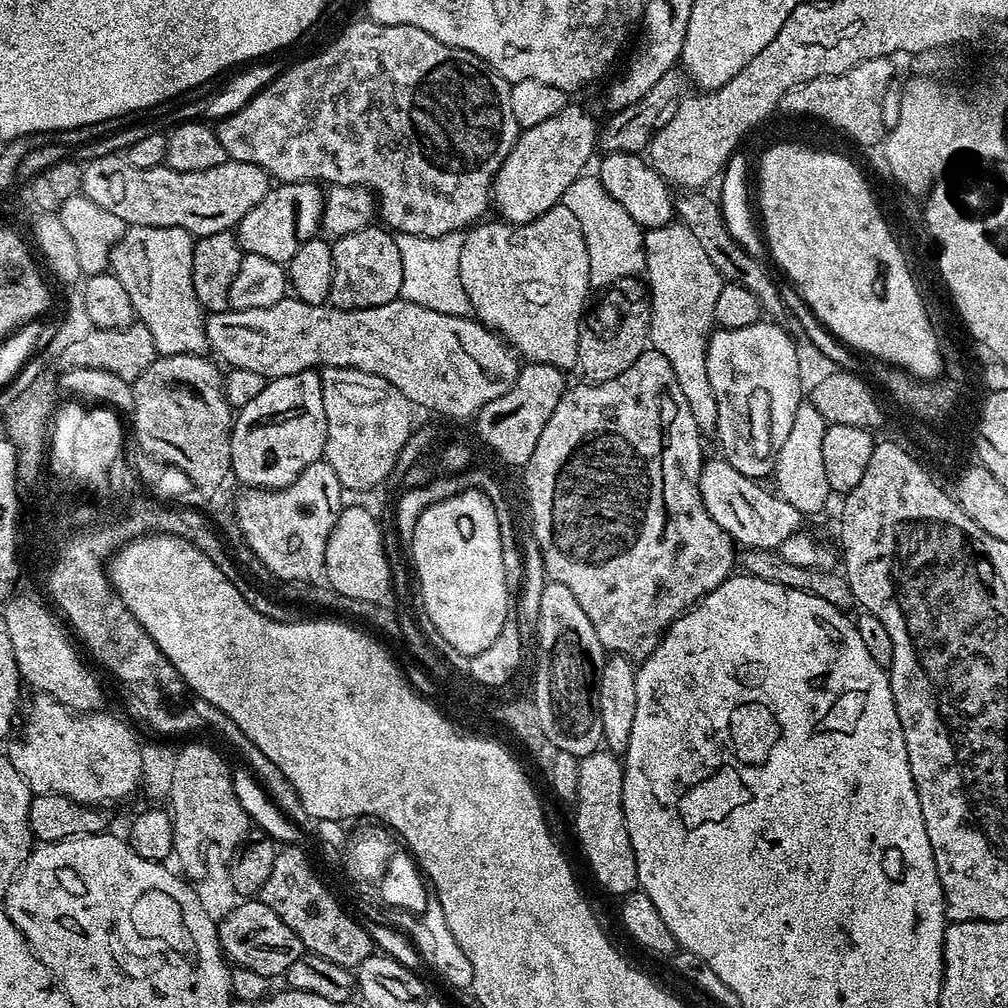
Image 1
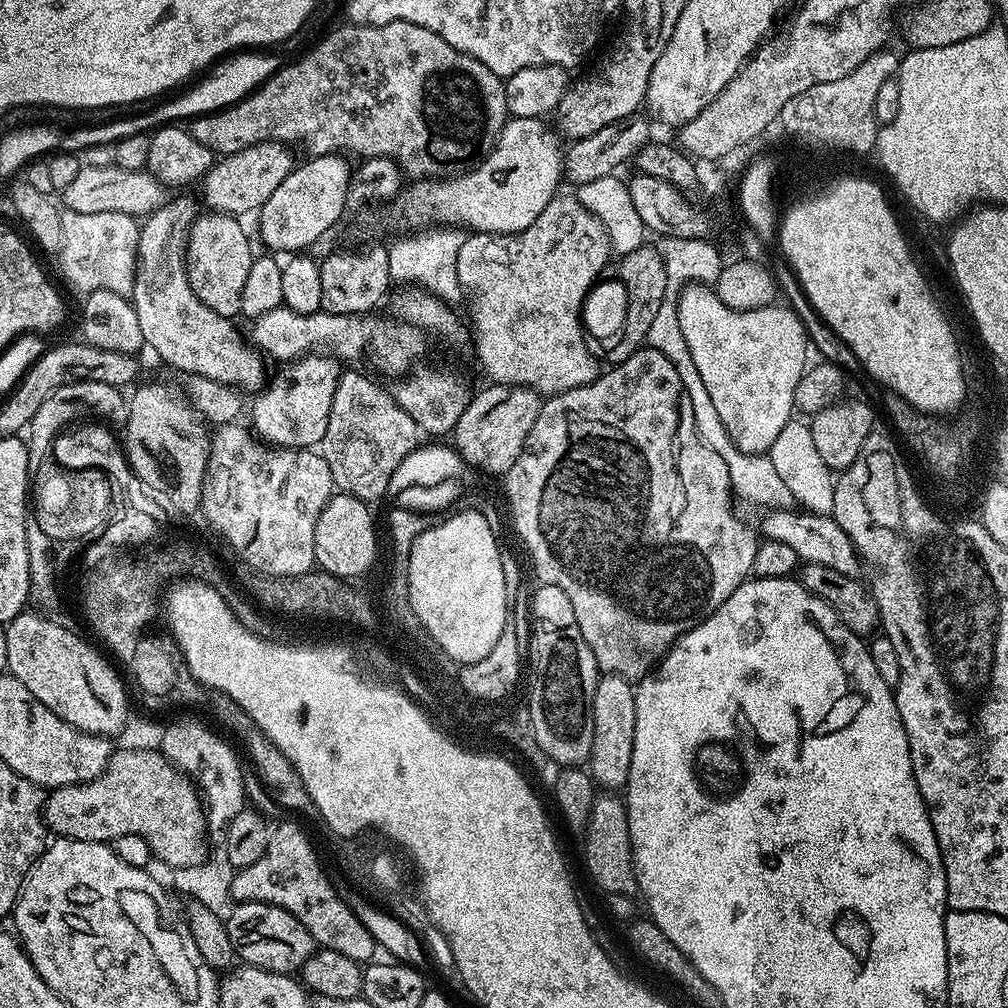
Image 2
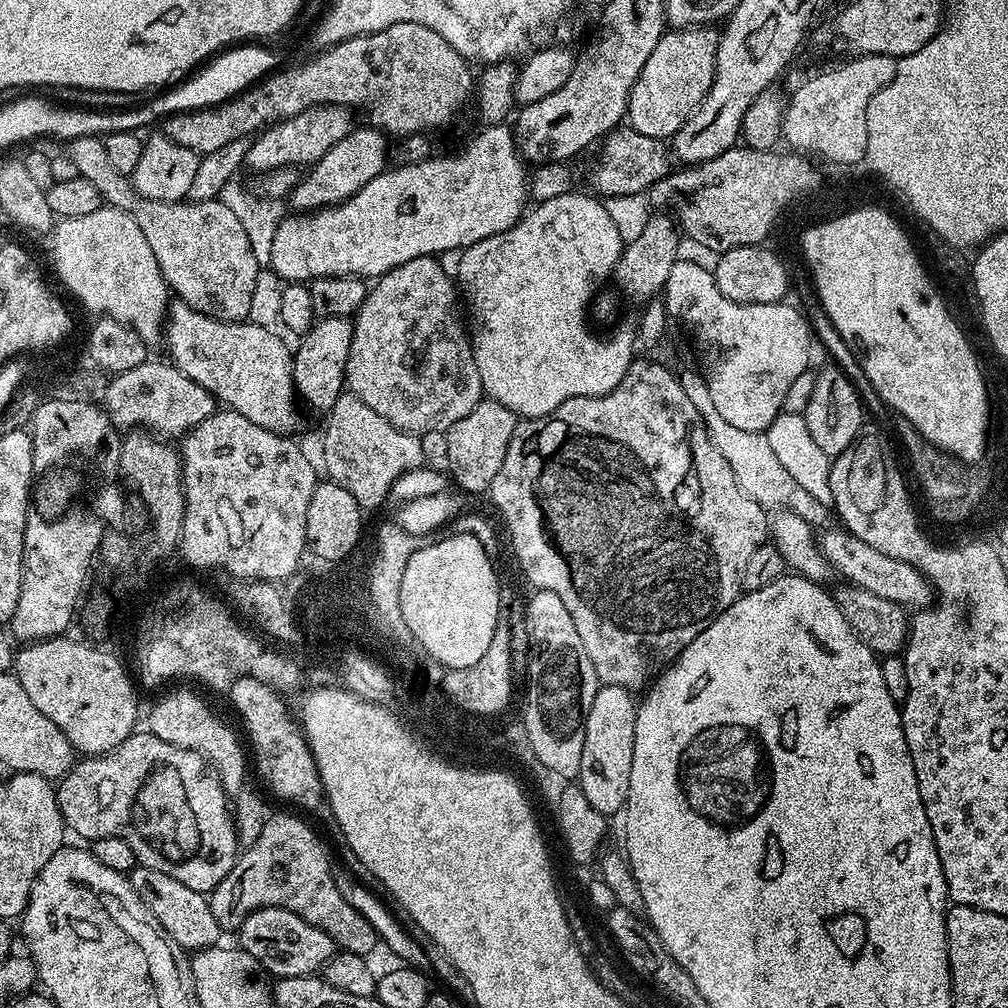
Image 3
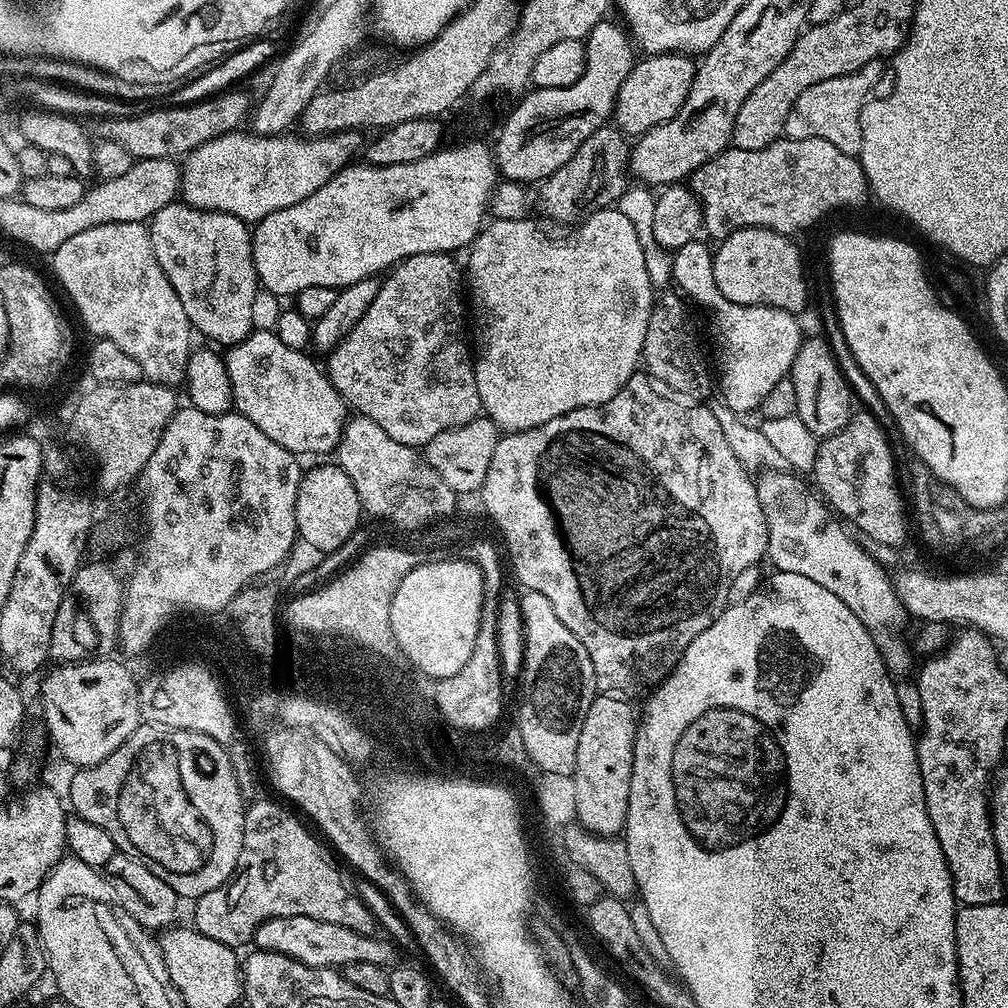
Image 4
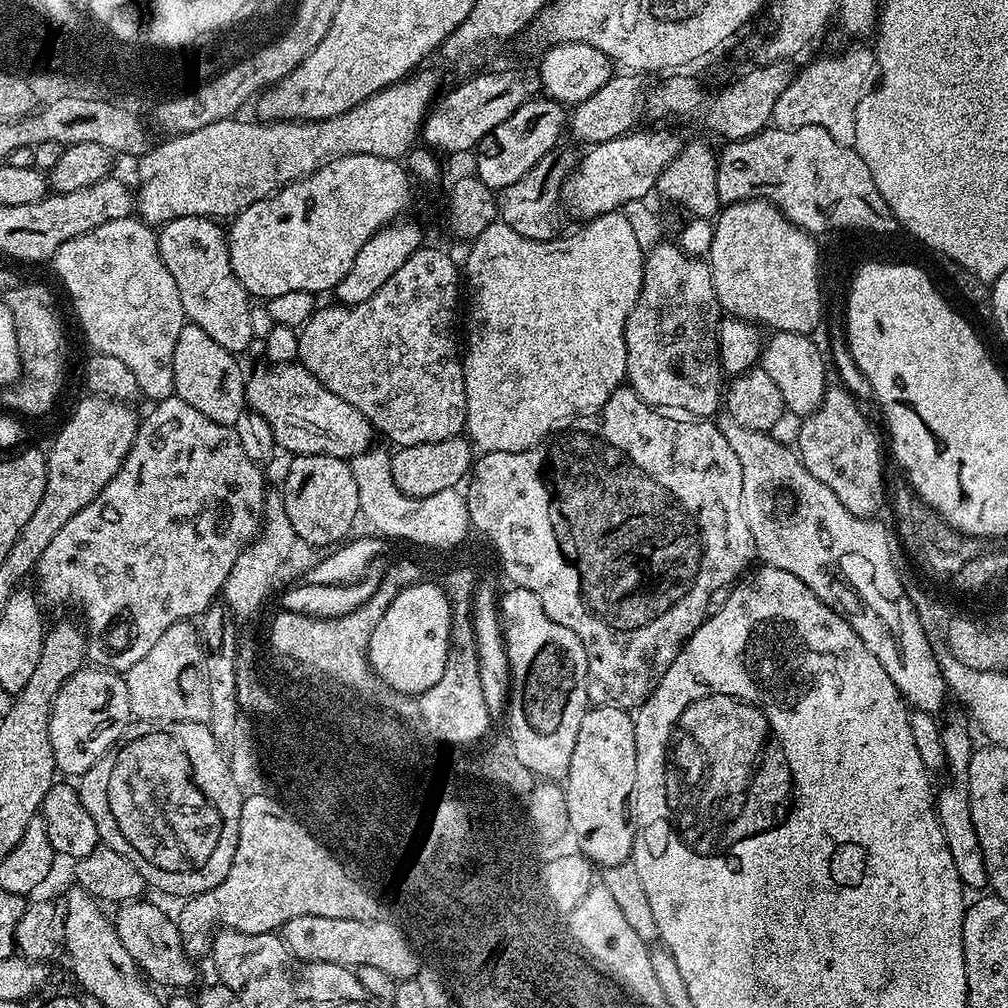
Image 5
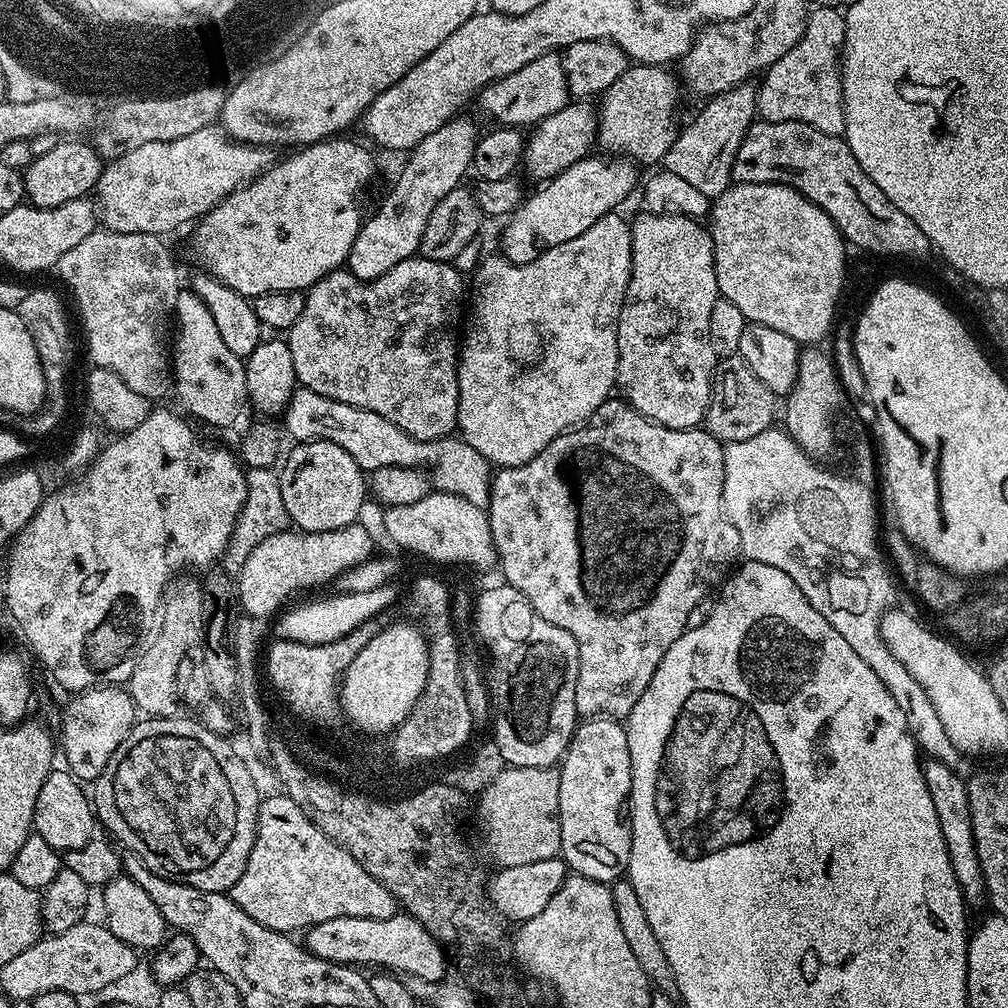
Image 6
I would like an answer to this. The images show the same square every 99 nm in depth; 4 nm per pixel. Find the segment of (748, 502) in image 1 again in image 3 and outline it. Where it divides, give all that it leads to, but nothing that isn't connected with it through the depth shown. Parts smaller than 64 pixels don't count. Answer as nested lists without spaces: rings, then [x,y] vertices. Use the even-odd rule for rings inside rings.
[[[844,528],[827,529],[822,535],[821,552],[827,558],[828,564],[838,574],[840,572],[844,576],[842,578],[845,581],[855,584],[858,588],[869,590],[872,594],[886,598],[887,601],[892,601],[903,608],[912,607],[912,610],[919,610],[933,603],[934,590],[931,584],[912,564],[882,554],[880,550],[862,542]]]

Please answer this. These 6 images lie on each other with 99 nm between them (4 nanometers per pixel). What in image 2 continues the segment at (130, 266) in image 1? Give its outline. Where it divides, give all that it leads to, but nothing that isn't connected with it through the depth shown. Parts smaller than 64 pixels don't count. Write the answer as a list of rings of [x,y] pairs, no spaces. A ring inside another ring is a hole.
[[[172,198],[140,224],[136,282],[130,299],[142,326],[142,338],[149,349],[152,347],[180,374],[214,378],[214,382],[228,384],[245,393],[259,393],[266,384],[265,357],[245,337],[245,341],[240,337],[229,317],[214,314],[214,310],[194,294],[188,281],[188,235],[192,233],[192,222],[197,215],[194,201]]]

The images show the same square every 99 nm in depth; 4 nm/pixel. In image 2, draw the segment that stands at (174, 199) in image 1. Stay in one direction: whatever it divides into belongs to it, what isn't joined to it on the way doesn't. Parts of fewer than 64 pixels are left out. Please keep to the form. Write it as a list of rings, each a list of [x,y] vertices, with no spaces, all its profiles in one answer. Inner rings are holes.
[[[267,140],[217,159],[202,181],[204,200],[209,204],[207,207],[211,211],[225,212],[227,216],[237,218],[244,218],[247,212],[255,213],[297,167],[298,160],[292,157],[292,152],[289,145]],[[85,163],[78,170],[78,175],[71,181],[70,186],[62,192],[63,207],[69,212],[78,214],[106,214],[121,212],[127,216],[147,218],[163,207],[170,199],[169,189],[151,172],[135,172],[122,170],[115,163],[89,164]]]

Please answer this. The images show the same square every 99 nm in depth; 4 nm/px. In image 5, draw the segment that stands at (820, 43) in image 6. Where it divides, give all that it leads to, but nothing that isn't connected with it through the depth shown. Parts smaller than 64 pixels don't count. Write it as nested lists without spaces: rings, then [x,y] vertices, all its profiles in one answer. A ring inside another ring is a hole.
[[[871,47],[848,48],[841,56],[820,56],[812,60],[804,69],[793,75],[790,86],[782,90],[778,102],[774,102],[772,124],[778,128],[801,128],[802,126],[818,126],[824,128],[834,142],[852,146],[855,142],[855,111],[859,100],[866,89],[873,83],[876,67],[876,53]]]

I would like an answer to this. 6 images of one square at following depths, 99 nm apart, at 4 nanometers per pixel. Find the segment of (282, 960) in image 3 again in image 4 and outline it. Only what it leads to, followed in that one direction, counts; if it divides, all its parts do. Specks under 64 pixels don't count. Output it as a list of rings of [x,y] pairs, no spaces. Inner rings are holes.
[[[305,916],[270,918],[266,922],[262,922],[262,926],[258,926],[256,931],[254,944],[261,952],[286,954],[286,958],[294,958],[306,966],[315,968],[340,970],[350,962],[374,962],[385,966],[393,963],[392,950],[394,951],[394,948],[387,939],[381,938],[379,935],[363,936],[353,928]]]

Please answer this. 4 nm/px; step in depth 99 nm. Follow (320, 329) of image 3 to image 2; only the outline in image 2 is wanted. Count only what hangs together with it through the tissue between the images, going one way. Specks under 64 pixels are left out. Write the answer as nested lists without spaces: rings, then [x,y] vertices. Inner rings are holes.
[[[313,354],[301,356],[281,368],[284,369],[273,380],[271,377],[267,387],[253,399],[257,400],[253,404],[251,401],[251,427],[269,446],[315,449],[326,434],[326,422],[330,422],[330,406],[334,402],[334,390],[338,390],[341,361],[327,354]]]

